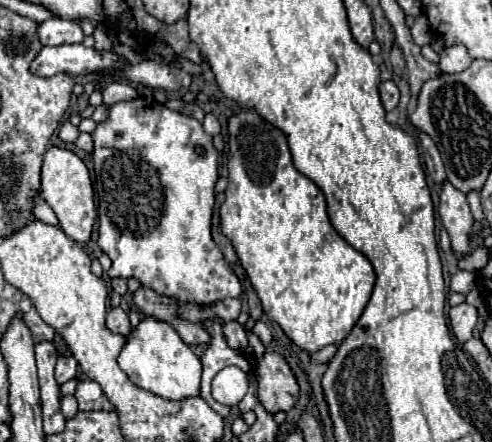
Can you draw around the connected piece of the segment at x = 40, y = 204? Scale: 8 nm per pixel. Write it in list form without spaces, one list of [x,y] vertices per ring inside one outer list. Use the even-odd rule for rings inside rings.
[[[34,196],[34,216],[40,218],[42,222],[46,222],[46,224],[54,224],[54,226],[58,226],[58,218],[56,218],[56,214],[52,212],[52,208],[50,208],[40,196]]]

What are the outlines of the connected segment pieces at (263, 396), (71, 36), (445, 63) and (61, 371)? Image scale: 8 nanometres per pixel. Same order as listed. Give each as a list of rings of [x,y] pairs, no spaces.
[[[266,352],[256,360],[256,380],[258,380],[258,400],[272,412],[288,412],[298,398],[296,378],[286,364],[286,360],[276,352]]]
[[[52,18],[46,22],[40,22],[38,36],[44,46],[60,46],[60,44],[81,43],[84,39],[84,32],[74,20],[62,20]]]
[[[456,44],[456,46],[446,46],[440,54],[440,72],[446,72],[446,74],[454,74],[454,72],[462,72],[470,66],[472,58],[468,56],[468,50],[466,46],[462,44]]]
[[[60,356],[58,364],[56,364],[56,382],[64,384],[72,378],[76,378],[78,372],[78,362],[72,356]]]

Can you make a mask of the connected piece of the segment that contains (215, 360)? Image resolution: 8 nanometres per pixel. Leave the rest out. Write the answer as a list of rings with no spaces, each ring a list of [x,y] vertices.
[[[208,324],[206,330],[210,332],[212,340],[208,344],[208,348],[204,350],[204,356],[202,356],[202,366],[204,366],[204,372],[202,372],[202,388],[200,388],[200,396],[220,414],[220,416],[226,416],[230,412],[230,406],[224,406],[220,402],[216,402],[210,394],[210,384],[214,380],[214,376],[224,370],[226,366],[238,366],[242,368],[244,372],[250,370],[250,362],[248,362],[248,356],[244,352],[238,352],[238,350],[232,350],[226,346],[226,340],[222,336],[222,326],[220,324]]]

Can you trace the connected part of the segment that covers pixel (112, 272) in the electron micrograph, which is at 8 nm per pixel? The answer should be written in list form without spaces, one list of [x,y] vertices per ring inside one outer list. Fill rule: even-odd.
[[[138,96],[128,102],[118,102],[108,106],[108,118],[106,122],[100,122],[96,130],[92,132],[94,140],[94,172],[96,172],[96,192],[98,192],[98,224],[100,224],[100,238],[98,246],[102,248],[104,254],[110,256],[112,268],[108,270],[108,276],[112,278],[138,278],[144,286],[152,288],[154,292],[160,292],[164,296],[176,298],[178,302],[198,302],[198,304],[210,304],[222,298],[238,298],[242,292],[242,284],[236,278],[236,274],[230,270],[228,262],[224,262],[224,256],[220,248],[214,244],[212,234],[210,234],[210,218],[212,218],[212,208],[214,208],[214,184],[218,180],[218,154],[212,146],[212,138],[204,132],[202,124],[196,118],[178,114],[164,104],[158,104],[154,98],[144,98]],[[196,148],[202,148],[204,154],[198,154]]]

